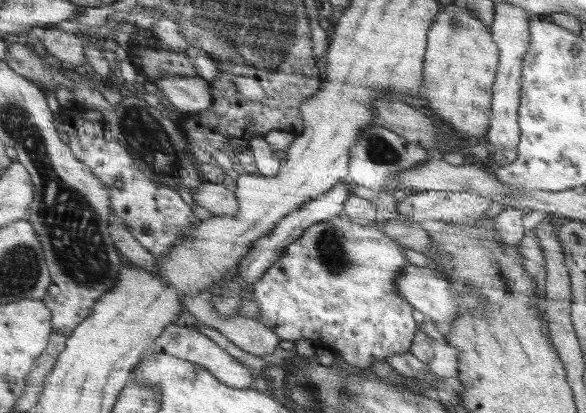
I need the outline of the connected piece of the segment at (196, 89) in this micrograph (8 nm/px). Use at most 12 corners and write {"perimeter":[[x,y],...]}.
{"perimeter":[[200,76],[154,82],[177,110],[212,106],[210,82]]}

